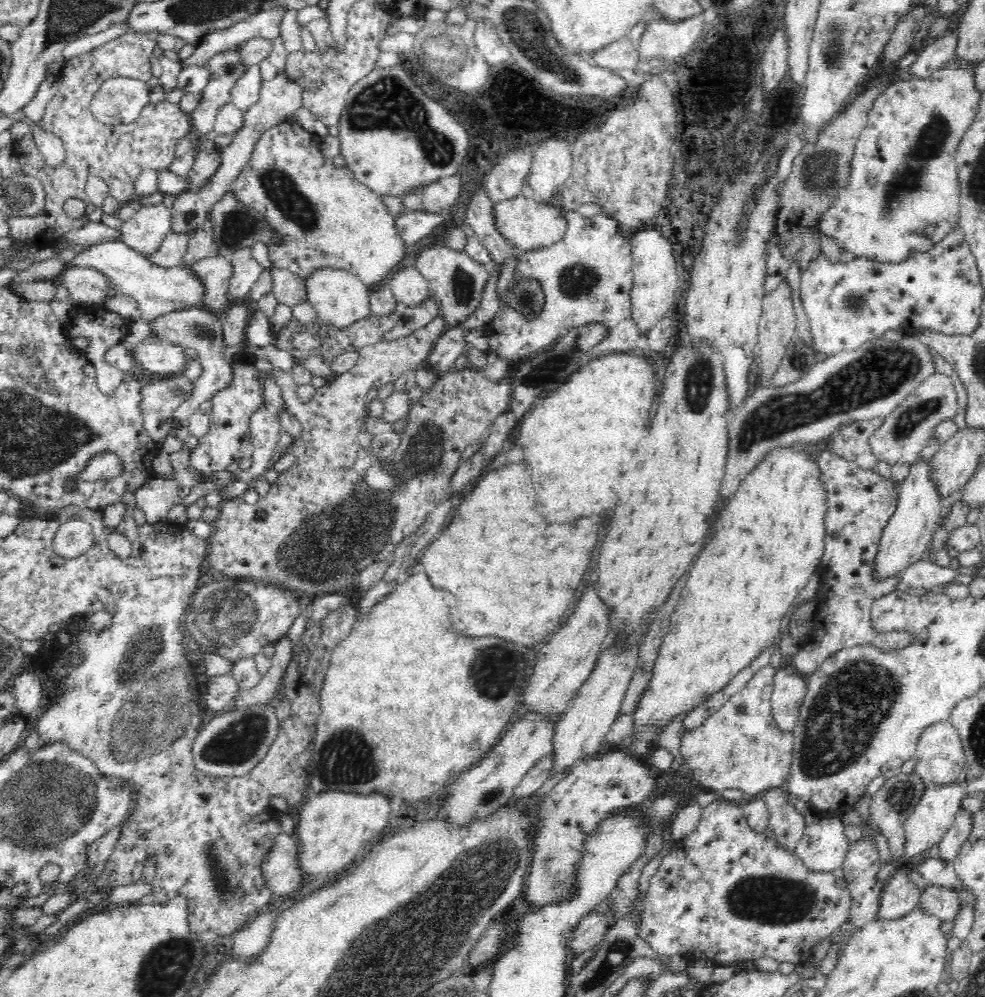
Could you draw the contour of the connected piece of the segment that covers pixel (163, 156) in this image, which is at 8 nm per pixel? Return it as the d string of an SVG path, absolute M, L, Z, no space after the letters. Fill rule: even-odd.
M130 31L124 33L87 53L82 53L80 56L73 57L69 62L69 66L62 69L61 73L58 74L58 92L56 92L56 96L54 96L51 102L46 106L44 116L36 122L36 125L30 122L29 124L32 127L30 132L26 132L24 136L20 136L18 140L14 140L14 142L9 145L10 148L12 148L12 153L16 156L18 164L21 166L22 173L42 180L46 199L44 200L43 210L36 214L36 216L9 216L7 218L7 232L10 237L24 240L28 244L38 247L52 246L59 238L62 238L66 232L78 230L78 228L89 222L89 215L91 211L94 211L96 208L94 205L87 203L87 213L82 214L80 218L70 218L70 216L64 212L64 204L66 204L68 198L80 198L81 201L88 202L85 191L85 182L88 175L96 175L98 178L101 178L109 187L111 196L115 197L122 205L138 200L141 197L134 193L134 184L144 169L153 169L156 170L156 172L162 172L162 170L166 170L172 160L174 160L175 150L178 144L186 138L186 136L189 136L191 128L190 115L182 112L178 104L172 104L172 102L165 100L155 105L149 103L143 108L140 117L128 125L103 124L95 118L91 111L93 97L96 92L98 92L98 88L100 88L108 78L128 76L129 78L136 78L146 82L150 80L153 75L149 58L157 46L157 39L159 36L159 33L152 31ZM36 126L38 126L38 129L58 136L63 141L63 145L67 147L67 158L60 166L50 168L43 161L42 156L37 150L34 139L33 130Z

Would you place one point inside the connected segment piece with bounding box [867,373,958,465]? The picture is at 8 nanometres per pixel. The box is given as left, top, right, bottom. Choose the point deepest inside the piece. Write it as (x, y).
(900, 436)

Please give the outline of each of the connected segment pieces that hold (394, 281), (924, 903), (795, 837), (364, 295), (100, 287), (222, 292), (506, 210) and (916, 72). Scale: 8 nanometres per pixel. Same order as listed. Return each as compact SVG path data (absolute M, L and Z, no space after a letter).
M412 264L401 265L390 273L386 283L394 293L395 299L406 305L421 303L430 293L426 278Z
M928 884L919 890L918 907L941 922L952 921L958 912L961 900L960 894L956 894L949 888Z
M771 786L764 789L760 796L769 810L769 826L780 845L795 850L802 838L805 827L804 813L800 814L796 806L788 800L785 788Z
M316 267L305 278L305 296L307 302L316 310L317 316L335 327L345 327L356 319L370 314L369 286L365 285L360 277L340 269L340 267Z
M68 265L53 281L68 290L72 304L79 303L87 307L100 306L108 297L108 290L112 293L113 289L116 289L110 282L110 277L94 267L80 268L78 265Z
M214 255L201 258L188 266L191 273L201 282L203 295L201 306L207 312L218 313L223 316L229 309L229 278L231 266L229 259Z
M521 195L494 202L491 209L493 210L492 215L494 215L496 230L504 240L512 246L516 246L522 252L533 251L540 247L549 247L551 244L558 242L567 229L564 212L554 201L542 202Z
M955 31L930 40L917 56L916 62L908 66L906 77L921 80L932 77L947 63L952 62L956 41Z

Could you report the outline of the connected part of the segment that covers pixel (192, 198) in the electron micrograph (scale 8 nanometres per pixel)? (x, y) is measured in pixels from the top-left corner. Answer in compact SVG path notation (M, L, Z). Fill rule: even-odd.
M278 74L272 80L263 81L259 100L246 112L243 112L242 128L233 134L232 142L220 150L220 164L217 171L207 180L206 184L189 188L177 194L171 209L174 231L194 231L200 224L206 222L213 207L221 202L222 196L231 192L231 187L244 165L252 156L252 150L260 139L262 132L270 130L271 126L293 119L294 112L302 107L303 89L284 74Z

